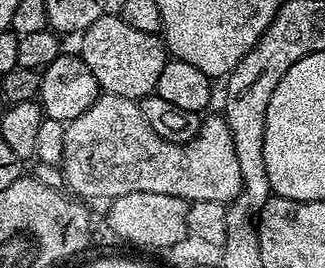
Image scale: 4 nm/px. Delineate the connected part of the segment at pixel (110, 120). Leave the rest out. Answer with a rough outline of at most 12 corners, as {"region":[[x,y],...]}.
{"region":[[102,93],[68,123],[59,167],[82,199],[155,192],[229,204],[224,117],[163,140],[134,99]]}

